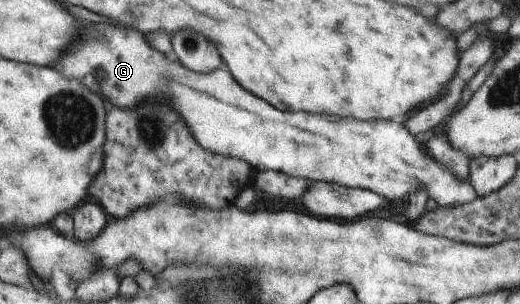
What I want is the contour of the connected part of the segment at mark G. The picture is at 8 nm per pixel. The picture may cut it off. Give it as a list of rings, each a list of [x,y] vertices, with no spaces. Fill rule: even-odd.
[[[96,25],[92,31],[84,33],[84,39],[78,45],[74,45],[66,53],[66,59],[62,57],[54,69],[66,73],[68,77],[80,79],[92,91],[102,93],[106,99],[112,101],[114,109],[134,109],[136,103],[148,101],[148,97],[166,97],[172,103],[172,109],[176,109],[176,113],[184,119],[184,125],[188,125],[192,137],[203,145],[208,153],[240,159],[253,168],[274,169],[296,177],[308,177],[314,181],[362,187],[378,195],[384,195],[390,201],[402,201],[422,187],[426,189],[428,198],[434,199],[442,208],[453,209],[478,197],[469,181],[458,179],[451,169],[438,163],[433,155],[428,155],[422,145],[423,139],[414,137],[400,123],[388,123],[382,119],[358,121],[344,117],[320,117],[310,113],[282,113],[266,101],[252,97],[252,93],[244,91],[228,73],[228,69],[216,69],[208,75],[184,69],[184,65],[172,63],[162,53],[148,47],[142,35],[134,29]]]

